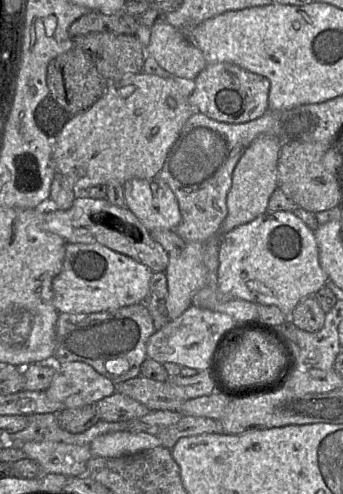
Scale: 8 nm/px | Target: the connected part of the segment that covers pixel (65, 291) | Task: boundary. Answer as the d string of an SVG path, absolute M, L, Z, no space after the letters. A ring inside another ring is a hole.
M67 243L61 271L53 279L53 304L58 313L113 311L143 303L150 295L152 271L101 244Z

